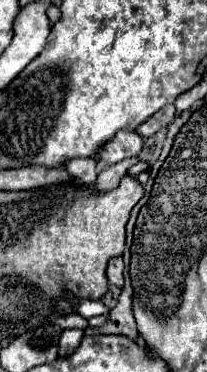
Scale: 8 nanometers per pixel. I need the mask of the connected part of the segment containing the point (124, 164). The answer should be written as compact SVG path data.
M126 159L126 161L120 161L116 165L110 165L106 167L102 173L98 173L98 181L94 185L96 191L110 191L118 185L118 181L126 175L126 171L136 163L138 159Z

